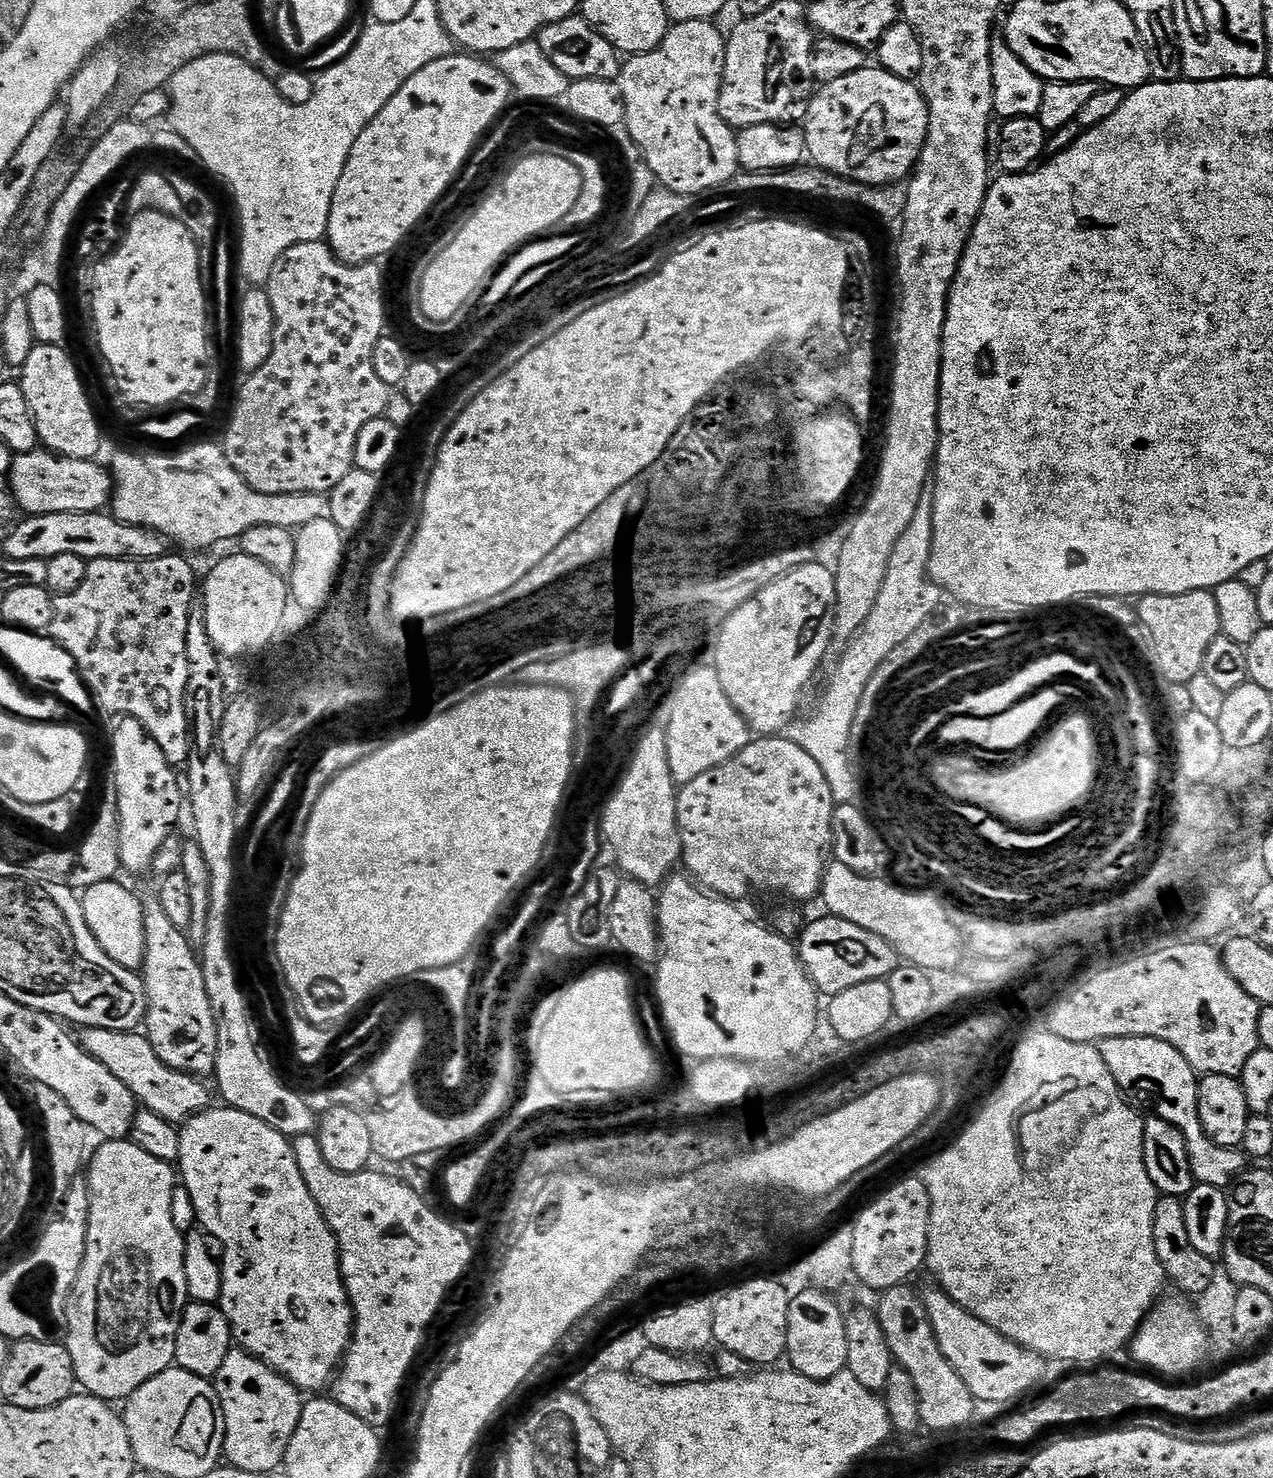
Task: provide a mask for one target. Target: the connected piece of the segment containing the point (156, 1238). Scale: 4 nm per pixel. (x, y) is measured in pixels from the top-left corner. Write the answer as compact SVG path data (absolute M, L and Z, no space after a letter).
M128 1138L104 1140L101 1145L97 1152L95 1149L91 1153L86 1164L90 1222L82 1266L68 1296L66 1347L70 1362L74 1362L77 1385L87 1395L124 1402L138 1386L176 1364L178 1326L190 1303L184 1265L186 1236L174 1226L170 1214L170 1202L178 1186L177 1169L167 1160L146 1154L142 1146Z

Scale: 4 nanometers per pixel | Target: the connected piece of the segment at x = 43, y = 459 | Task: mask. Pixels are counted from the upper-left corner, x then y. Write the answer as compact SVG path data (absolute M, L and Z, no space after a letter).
M47 450L21 452L13 459L12 469L6 477L10 495L17 505L25 508L28 516L66 514L67 512L103 512L111 505L114 487L109 469L96 460L79 460L69 456L58 456Z

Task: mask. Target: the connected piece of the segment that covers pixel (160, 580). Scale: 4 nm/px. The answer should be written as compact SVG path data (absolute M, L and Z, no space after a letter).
M169 554L153 560L90 560L86 579L74 594L62 594L52 601L54 618L47 635L76 665L88 695L112 718L132 716L162 746L162 754L174 766L188 763L192 729L186 718L186 690L190 666L186 658L186 630L194 599L198 596L196 572L180 556Z

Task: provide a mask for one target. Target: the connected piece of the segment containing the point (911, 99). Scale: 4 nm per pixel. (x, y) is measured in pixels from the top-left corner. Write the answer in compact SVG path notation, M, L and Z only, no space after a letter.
M866 66L854 74L846 74L846 78L838 78L838 82L823 85L813 95L802 131L808 143L807 155L815 167L858 184L892 186L911 177L920 160L920 151L928 137L928 103L913 81L894 78L894 74L879 66Z

